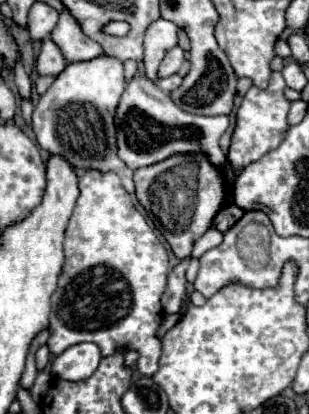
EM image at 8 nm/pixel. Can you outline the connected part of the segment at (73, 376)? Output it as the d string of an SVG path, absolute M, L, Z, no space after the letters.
M78 343L68 347L64 353L56 355L50 371L56 379L82 381L88 379L102 359L100 347L96 343Z

